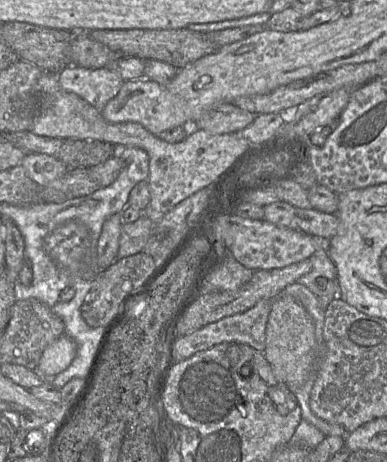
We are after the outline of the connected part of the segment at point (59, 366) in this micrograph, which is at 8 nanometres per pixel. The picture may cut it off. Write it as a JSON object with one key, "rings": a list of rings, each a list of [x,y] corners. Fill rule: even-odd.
{"rings":[[[63,334],[44,350],[35,370],[44,378],[53,378],[71,364],[76,353],[76,342]]]}

